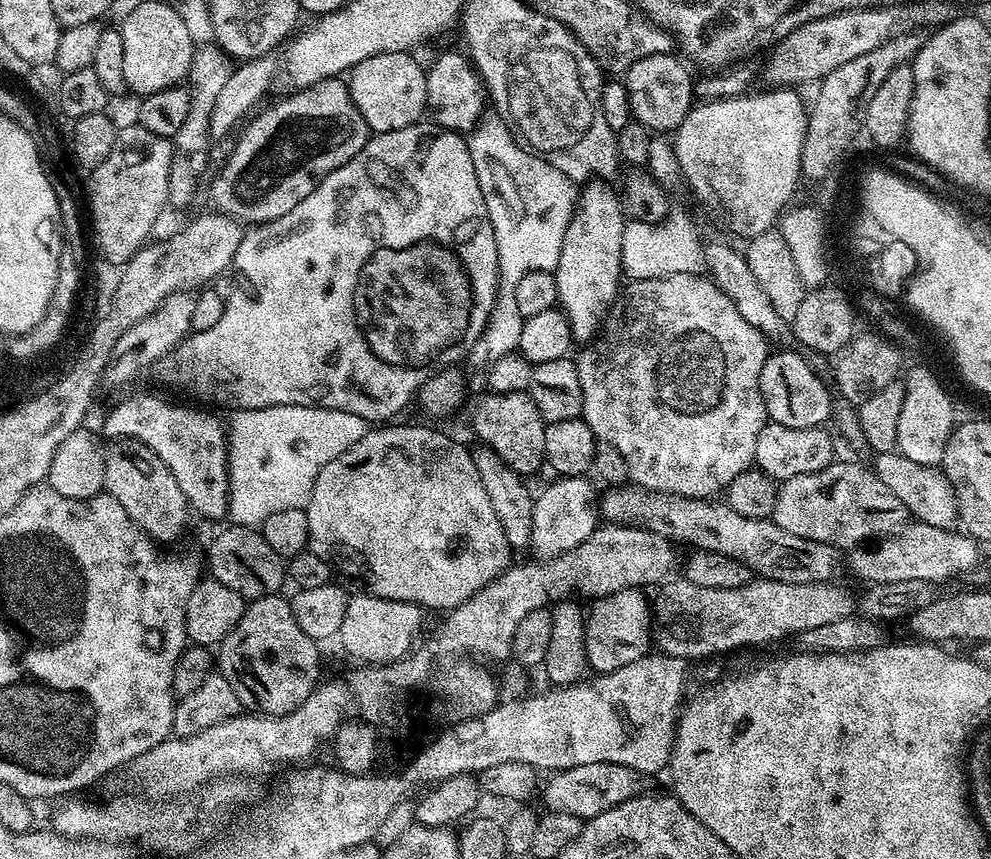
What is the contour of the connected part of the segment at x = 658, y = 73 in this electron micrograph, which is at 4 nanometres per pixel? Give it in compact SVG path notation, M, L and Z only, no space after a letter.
M675 55L651 56L634 62L627 70L626 83L633 117L656 134L671 133L694 107L692 80L675 60Z

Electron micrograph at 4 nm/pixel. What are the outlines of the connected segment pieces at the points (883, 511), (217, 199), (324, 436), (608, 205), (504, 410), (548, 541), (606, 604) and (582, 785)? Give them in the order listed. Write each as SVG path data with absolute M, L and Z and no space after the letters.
M833 462L820 472L798 474L794 478L783 481L777 487L776 498L772 501L770 519L778 526L782 526L782 530L788 531L789 534L798 534L798 538L810 538L814 542L833 546L860 543L863 545L873 538L883 537L899 529L909 519L908 512L902 506L902 502L894 498L892 491L887 486L882 486L875 471L871 467L864 467L868 466L860 462Z
M329 78L293 93L293 96L278 101L273 108L266 109L261 116L247 121L248 129L233 146L224 169L212 184L212 200L216 203L213 205L219 211L227 212L252 226L282 218L282 214L290 214L290 210L294 210L302 198L309 196L335 168L350 162L350 158L354 158L354 154L366 146L370 139L368 123L366 118L362 118L358 106L354 106L348 85L343 79Z
M270 406L258 410L236 410L232 421L226 424L228 447L228 508L226 516L233 524L259 526L270 514L291 508L307 509L314 482L322 474L326 462L334 462L338 454L346 454L354 442L363 438L366 422L358 414L333 408L307 408L306 406Z
M592 178L579 189L576 207L566 226L566 234L562 238L562 254L555 266L558 282L558 304L568 315L573 341L587 342L600 330L604 317L608 314L608 305L616 299L622 287L622 236L626 223L621 197L611 188L604 178Z
M489 391L488 396L484 396L476 404L476 413L472 416L472 428L481 436L483 443L487 447L493 448L502 458L502 462L520 473L521 476L531 477L531 472L536 472L541 467L545 467L546 461L544 451L546 450L546 434L544 433L544 419L542 414L538 414L538 406L534 406L531 395L528 392L494 392Z
M559 477L533 501L530 550L543 562L575 551L596 527L592 510L591 482L585 477Z
M643 587L618 590L609 596L599 597L596 604L586 612L584 625L584 649L588 655L588 666L593 673L613 672L638 658L649 655L654 644L652 608Z
M586 762L586 766L574 766L573 768L562 768L556 771L553 771L551 773L552 776L548 780L548 785L543 785L542 788L542 796L544 792L544 804L545 809L547 809L548 812L561 812L562 814L574 814L575 816L579 816L581 820L587 822L589 820L592 820L594 817L596 817L598 814L602 814L606 810L610 810L613 808L616 804L621 804L622 802L626 802L630 798L634 798L635 796L641 795L645 791L644 788L644 780L646 780L645 773L639 772L638 770L634 770L630 766L626 766L625 764L615 764L614 762Z

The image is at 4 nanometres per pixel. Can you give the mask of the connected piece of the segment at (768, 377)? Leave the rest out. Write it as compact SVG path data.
M773 351L766 358L760 375L760 393L764 399L767 419L774 424L795 428L818 428L829 423L834 402L820 381L821 373L808 365L807 359L796 352Z

